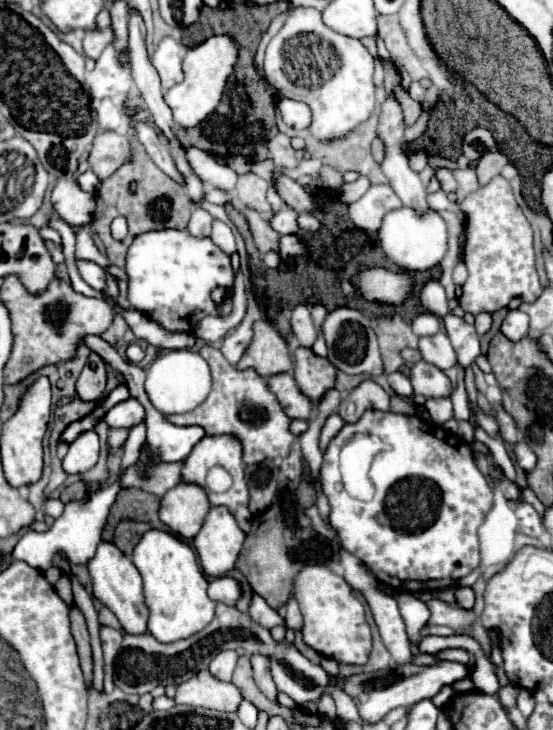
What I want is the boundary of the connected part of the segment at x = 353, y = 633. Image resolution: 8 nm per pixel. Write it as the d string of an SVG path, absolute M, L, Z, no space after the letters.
M305 566L295 576L293 596L303 614L303 640L319 654L333 656L337 662L365 664L371 652L371 632L365 622L365 608L353 596L351 586L327 566Z

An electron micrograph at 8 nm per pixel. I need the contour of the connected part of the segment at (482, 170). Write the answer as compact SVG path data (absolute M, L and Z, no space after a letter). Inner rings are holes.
M485 152L477 164L477 178L479 184L487 184L493 176L497 176L501 172L501 168L507 164L507 158L501 152Z

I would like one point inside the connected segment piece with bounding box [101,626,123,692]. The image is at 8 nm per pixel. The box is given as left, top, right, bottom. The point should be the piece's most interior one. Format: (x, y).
(111, 639)

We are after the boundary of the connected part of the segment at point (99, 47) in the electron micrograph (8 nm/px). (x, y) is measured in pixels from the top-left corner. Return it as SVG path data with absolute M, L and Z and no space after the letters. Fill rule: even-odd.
M107 26L107 28L103 28L103 30L87 32L87 34L85 34L85 40L83 40L85 54L87 54L89 58L97 60L99 54L103 52L103 48L113 42L113 38L115 38L115 34L113 34L113 28L111 28L111 26Z

